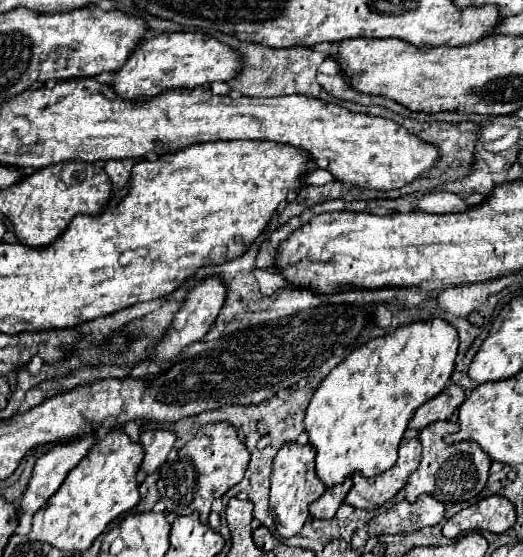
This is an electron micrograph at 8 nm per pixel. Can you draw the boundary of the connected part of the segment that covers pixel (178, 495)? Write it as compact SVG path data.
M227 422L211 424L209 434L199 432L183 448L171 452L167 462L161 466L157 490L161 494L161 500L165 502L165 512L173 512L177 516L199 512L201 522L207 524L213 500L221 498L231 486L241 482L247 464L249 450L245 442L239 438L237 430Z

